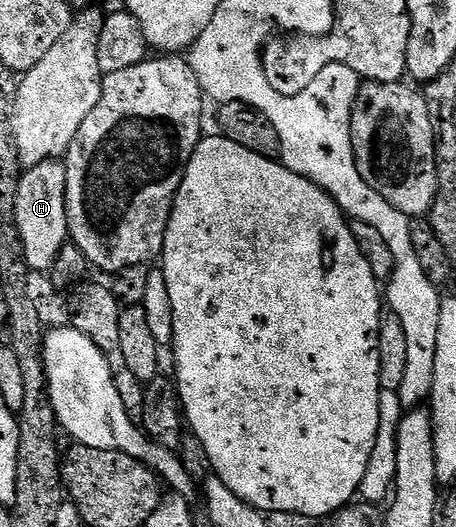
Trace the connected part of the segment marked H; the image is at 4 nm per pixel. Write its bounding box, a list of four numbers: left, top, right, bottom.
[16,160,69,271]

